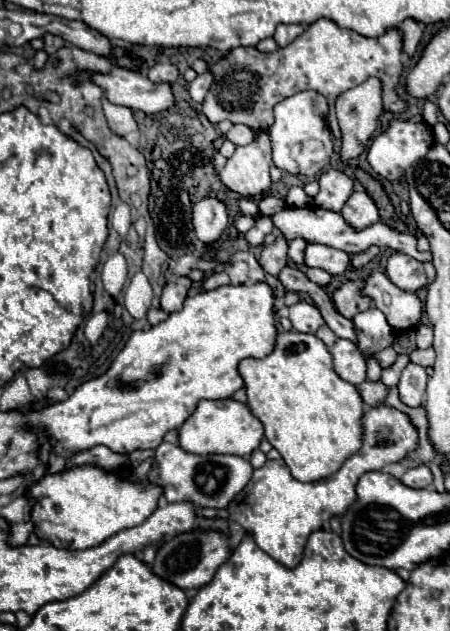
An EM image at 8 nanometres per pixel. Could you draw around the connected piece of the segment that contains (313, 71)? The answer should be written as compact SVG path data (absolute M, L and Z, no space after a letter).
M320 18L286 48L278 48L274 52L260 52L258 48L234 48L218 62L210 64L208 72L214 76L214 84L202 102L202 114L212 124L230 120L232 124L254 128L254 136L272 126L272 108L278 102L302 90L316 90L328 100L328 126L330 132L340 138L338 122L334 118L334 100L338 94L358 86L370 76L382 80L386 112L398 116L410 108L410 104L396 92L402 72L402 40L398 30L390 30L380 38L366 38L354 30L340 28L328 18Z

